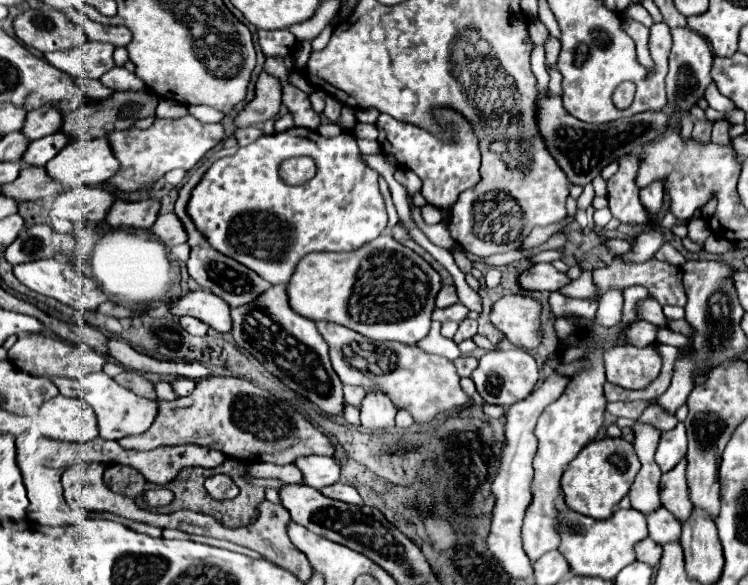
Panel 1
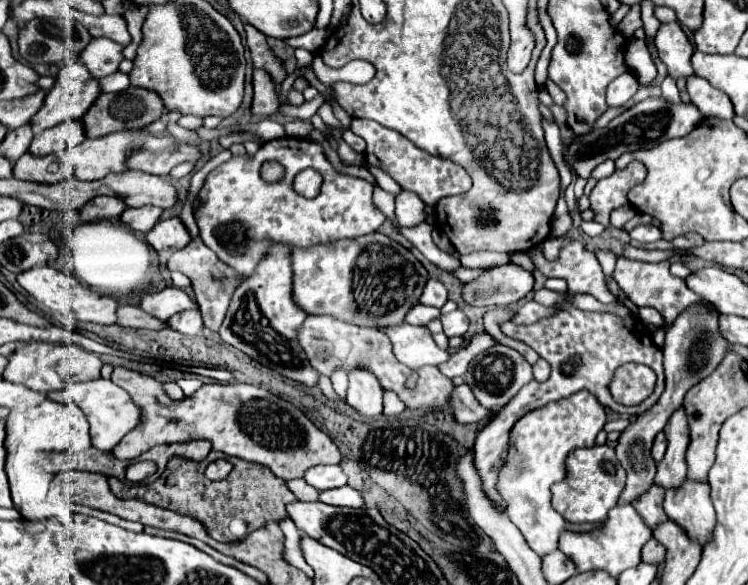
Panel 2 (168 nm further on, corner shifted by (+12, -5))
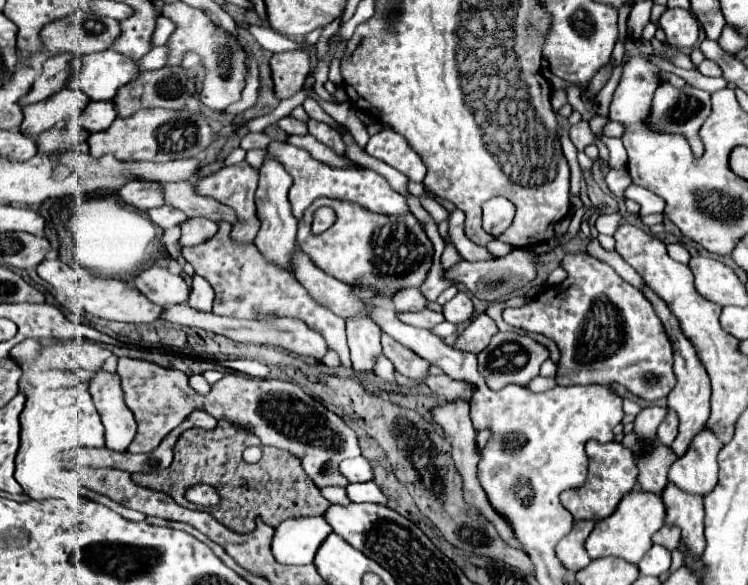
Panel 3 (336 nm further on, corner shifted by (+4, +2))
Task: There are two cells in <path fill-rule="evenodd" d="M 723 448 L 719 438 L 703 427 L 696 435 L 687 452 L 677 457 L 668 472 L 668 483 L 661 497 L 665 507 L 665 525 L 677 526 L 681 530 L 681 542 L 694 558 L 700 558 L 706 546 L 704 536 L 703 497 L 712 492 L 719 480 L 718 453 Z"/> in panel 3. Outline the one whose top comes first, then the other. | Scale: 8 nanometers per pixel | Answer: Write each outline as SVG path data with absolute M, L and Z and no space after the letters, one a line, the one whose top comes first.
M703 427L693 438L687 452L673 462L667 476L668 483L687 494L706 496L719 480L717 458L721 448L723 444L719 438Z
M669 483L661 497L665 507L665 525L677 526L681 530L681 542L694 558L700 558L706 546L703 496L687 494Z

